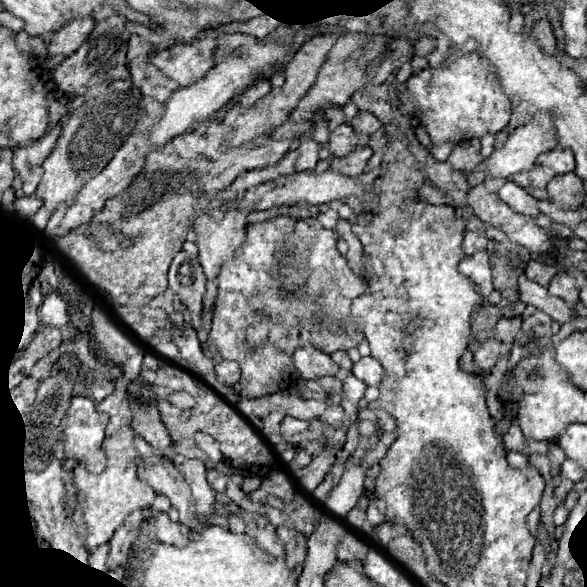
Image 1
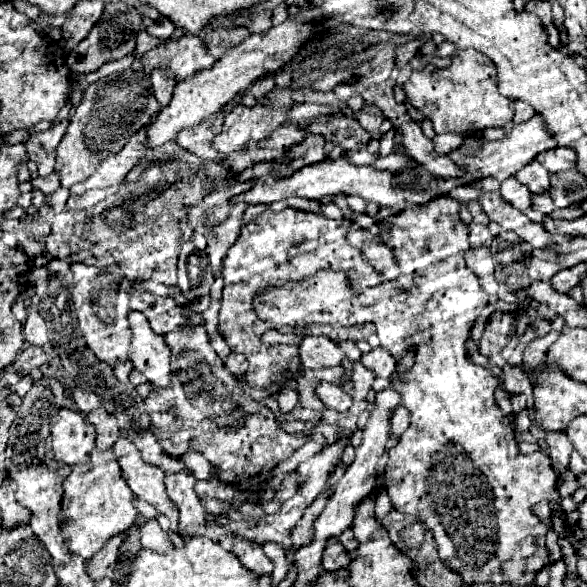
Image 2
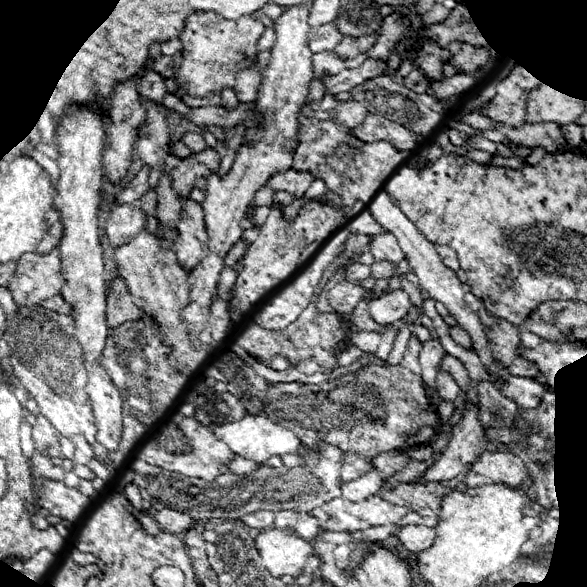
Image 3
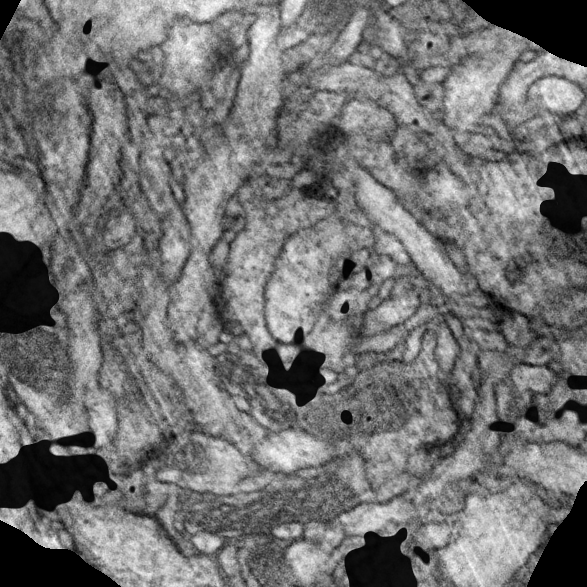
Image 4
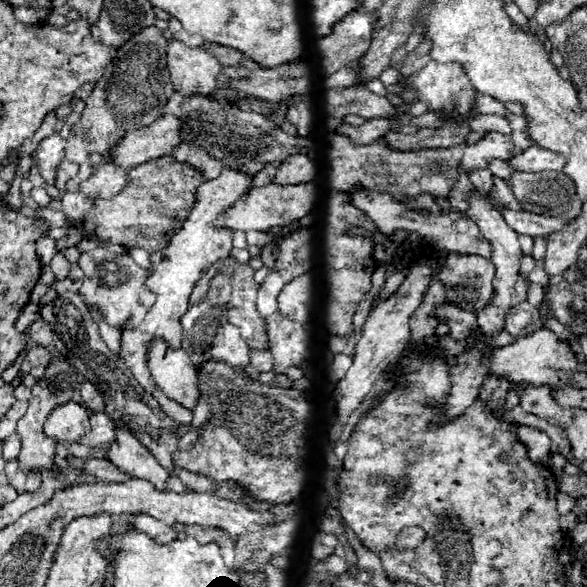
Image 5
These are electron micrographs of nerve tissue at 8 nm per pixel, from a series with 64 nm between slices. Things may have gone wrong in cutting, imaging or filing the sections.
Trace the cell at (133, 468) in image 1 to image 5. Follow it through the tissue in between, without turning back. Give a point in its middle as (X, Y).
(77, 568)

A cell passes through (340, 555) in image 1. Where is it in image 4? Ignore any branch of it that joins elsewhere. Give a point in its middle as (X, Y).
(524, 376)

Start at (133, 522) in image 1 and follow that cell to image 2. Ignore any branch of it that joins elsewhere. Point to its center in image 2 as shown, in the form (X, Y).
(103, 565)

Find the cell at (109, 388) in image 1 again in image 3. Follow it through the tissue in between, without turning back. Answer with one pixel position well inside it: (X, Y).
(260, 519)

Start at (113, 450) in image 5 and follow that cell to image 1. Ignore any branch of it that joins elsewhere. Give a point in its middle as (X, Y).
(163, 478)

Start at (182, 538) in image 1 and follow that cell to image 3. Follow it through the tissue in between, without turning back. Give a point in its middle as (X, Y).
(416, 539)

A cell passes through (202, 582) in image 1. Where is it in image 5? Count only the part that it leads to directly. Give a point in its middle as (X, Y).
(159, 584)

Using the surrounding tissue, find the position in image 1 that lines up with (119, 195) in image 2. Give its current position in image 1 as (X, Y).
(105, 210)

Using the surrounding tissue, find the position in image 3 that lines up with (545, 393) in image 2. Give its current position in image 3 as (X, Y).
(495, 119)

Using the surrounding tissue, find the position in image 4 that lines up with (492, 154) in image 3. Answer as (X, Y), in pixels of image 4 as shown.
(496, 150)

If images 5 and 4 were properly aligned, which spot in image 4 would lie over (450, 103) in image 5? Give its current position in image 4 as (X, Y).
(205, 50)

